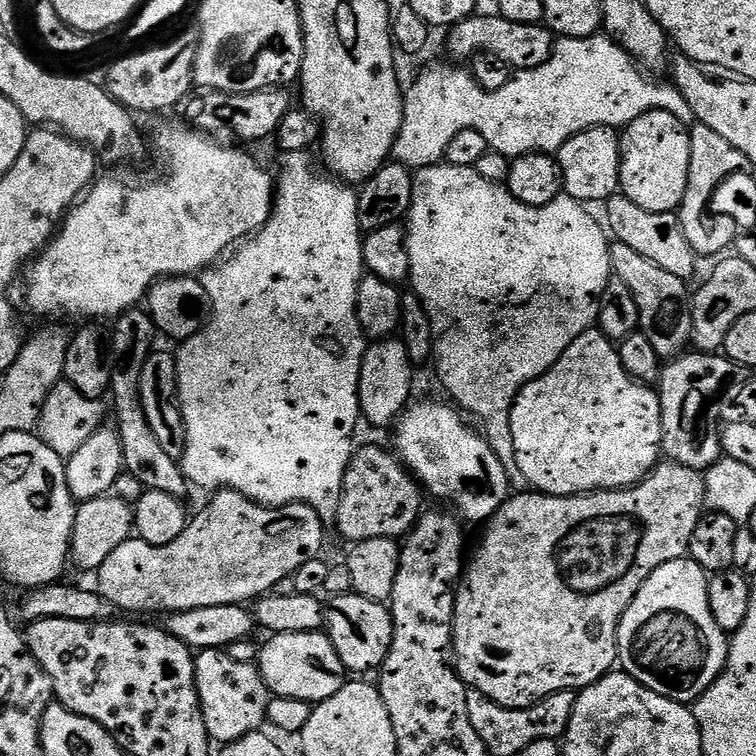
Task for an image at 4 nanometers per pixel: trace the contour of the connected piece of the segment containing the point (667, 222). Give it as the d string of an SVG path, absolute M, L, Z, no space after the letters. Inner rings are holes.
M623 194L612 196L606 202L606 208L606 228L614 237L615 243L630 246L637 254L642 254L642 258L650 258L654 266L662 266L662 270L669 274L678 274L678 278L686 282L691 281L691 276L696 272L698 254L690 246L676 212L642 210L642 206L630 202L630 198Z

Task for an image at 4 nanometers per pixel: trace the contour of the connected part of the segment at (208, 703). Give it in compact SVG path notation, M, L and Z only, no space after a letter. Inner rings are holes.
M218 648L200 652L196 656L196 689L206 730L217 745L232 744L265 723L270 693L255 663L236 662L227 651Z

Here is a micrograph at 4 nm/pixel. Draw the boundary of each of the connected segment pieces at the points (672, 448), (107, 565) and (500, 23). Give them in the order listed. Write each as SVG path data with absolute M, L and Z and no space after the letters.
M699 350L667 361L658 381L658 395L664 427L663 455L687 468L707 470L722 459L722 423L716 412L704 412L704 396L716 396L729 384L739 390L750 379L749 369L738 366L723 354Z
M220 490L200 513L189 519L186 530L166 546L150 546L139 538L122 542L95 573L95 587L121 613L123 612L189 612L202 606L243 605L271 593L282 578L295 576L306 562L321 555L325 521L310 506L288 504L284 508L265 508L237 492Z
M474 14L455 25L447 33L448 52L453 56L453 61L464 62L460 60L470 60L477 55L490 55L498 58L504 64L512 68L513 71L528 71L537 69L544 65L555 48L555 35L549 31L547 25L535 24L519 25L502 19L498 14L492 16L480 16Z

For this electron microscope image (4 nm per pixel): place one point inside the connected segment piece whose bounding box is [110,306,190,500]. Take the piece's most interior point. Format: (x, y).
(131, 342)

